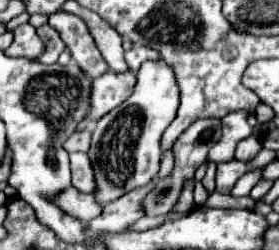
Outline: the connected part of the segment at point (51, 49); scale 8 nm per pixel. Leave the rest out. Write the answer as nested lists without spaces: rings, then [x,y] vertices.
[[[42,25],[36,29],[38,37],[44,41],[44,53],[36,59],[38,63],[56,63],[58,55],[64,51],[64,43],[58,33],[50,25]]]

